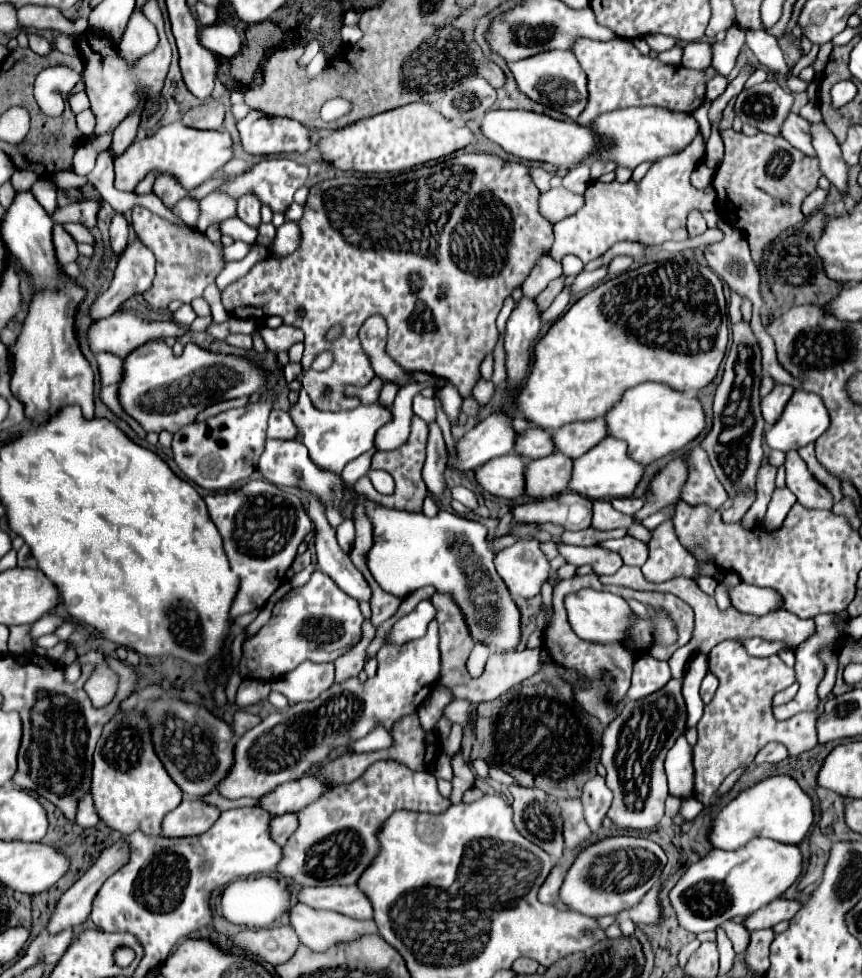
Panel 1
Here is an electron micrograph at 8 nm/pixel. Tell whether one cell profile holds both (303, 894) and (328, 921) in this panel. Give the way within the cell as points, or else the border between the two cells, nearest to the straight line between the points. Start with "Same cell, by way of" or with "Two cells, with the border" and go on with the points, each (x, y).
Two cells, with the border (295, 902), (303, 903), (319, 910), (339, 912), (339, 914), (345, 914), (345, 916), (350, 916), (357, 920), (374, 919)

